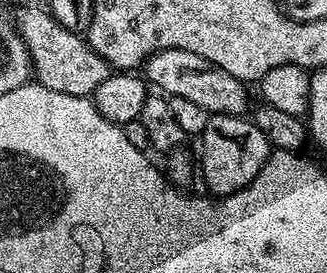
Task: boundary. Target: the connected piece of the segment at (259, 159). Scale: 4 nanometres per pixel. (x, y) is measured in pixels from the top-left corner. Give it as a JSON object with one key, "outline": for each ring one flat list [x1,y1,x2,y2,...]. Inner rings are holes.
{"outline":[[237,114,211,116,200,136,200,142,202,142,200,176,202,172,202,178,210,189,207,191,214,196,234,194,240,188,252,184,252,180,256,180,260,168,264,168,272,153,272,147,264,132,260,132,260,128,256,128,256,124,249,117]]}

